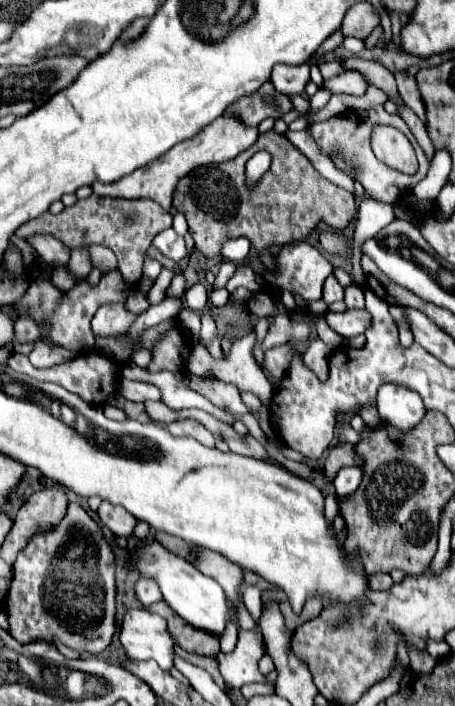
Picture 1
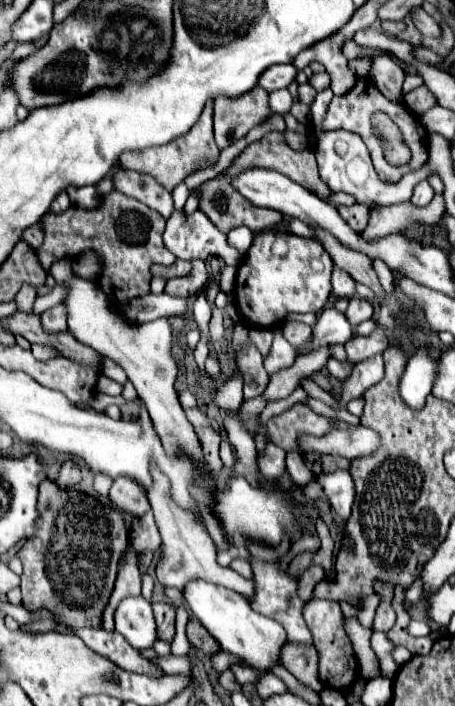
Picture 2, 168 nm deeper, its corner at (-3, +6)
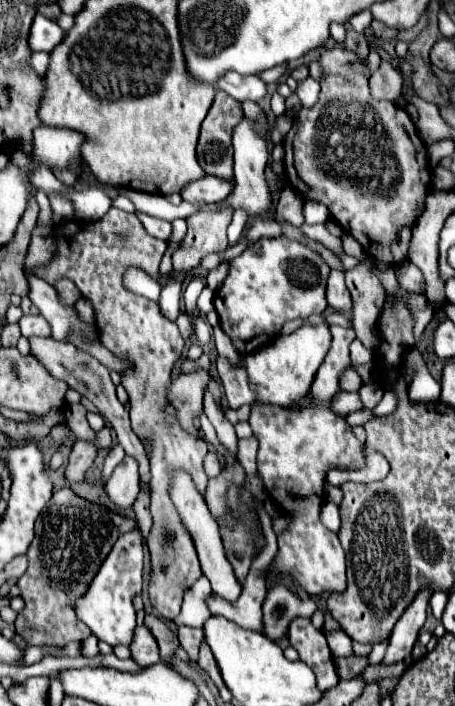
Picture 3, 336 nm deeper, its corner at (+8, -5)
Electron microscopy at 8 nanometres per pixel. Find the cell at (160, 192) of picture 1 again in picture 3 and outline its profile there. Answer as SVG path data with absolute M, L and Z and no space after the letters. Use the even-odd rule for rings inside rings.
M136 211L136 217L140 219L140 223L144 225L144 229L146 229L150 235L154 235L154 237L158 237L158 239L164 239L164 241L170 237L172 225L170 225L168 221L162 221L162 219L144 215L144 213L140 213L140 211Z

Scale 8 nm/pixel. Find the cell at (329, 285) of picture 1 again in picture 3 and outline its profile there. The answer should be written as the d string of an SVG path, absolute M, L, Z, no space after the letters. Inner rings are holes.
M330 271L328 287L326 287L326 299L328 299L328 305L334 311L340 311L340 313L350 313L352 311L350 293L344 285L344 275L340 271Z

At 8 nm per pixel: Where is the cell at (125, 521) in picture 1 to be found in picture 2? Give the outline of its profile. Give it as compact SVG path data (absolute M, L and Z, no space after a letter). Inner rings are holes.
M127 476L115 478L111 492L109 492L109 498L119 510L131 512L133 516L141 516L143 512L151 510L145 488Z

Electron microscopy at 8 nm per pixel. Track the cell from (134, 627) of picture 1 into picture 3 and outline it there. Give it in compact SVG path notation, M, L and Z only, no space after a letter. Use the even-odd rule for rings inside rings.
M140 529L120 535L106 561L102 563L96 579L90 583L86 595L76 603L78 619L84 621L100 641L112 647L132 643L132 635L136 629L136 611L132 607L132 597L138 595L142 589L142 563L144 547Z

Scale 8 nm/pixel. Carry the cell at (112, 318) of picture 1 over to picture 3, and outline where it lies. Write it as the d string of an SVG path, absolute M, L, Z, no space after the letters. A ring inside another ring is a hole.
M168 279L168 283L162 287L162 295L160 295L160 309L164 311L166 319L176 321L176 317L180 315L180 287L182 283L178 279Z

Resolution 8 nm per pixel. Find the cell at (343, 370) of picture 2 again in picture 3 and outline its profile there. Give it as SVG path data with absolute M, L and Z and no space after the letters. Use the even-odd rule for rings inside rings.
M332 325L332 347L320 365L316 379L312 383L312 395L316 399L316 407L290 411L282 407L272 407L264 403L252 405L250 425L254 435L260 441L258 449L258 471L264 479L268 495L276 501L276 505L290 513L294 519L290 529L278 535L278 553L272 561L270 571L288 573L300 581L300 585L310 593L332 593L344 591L346 587L346 559L340 547L338 535L328 531L320 523L320 505L326 499L322 491L322 483L326 471L332 467L360 469L364 465L362 443L352 435L352 427L344 421L344 417L332 413L328 403L332 395L340 391L338 375L350 365L350 343L356 339L352 327Z

